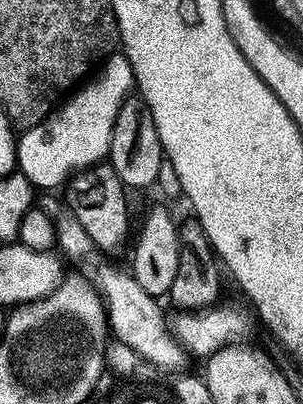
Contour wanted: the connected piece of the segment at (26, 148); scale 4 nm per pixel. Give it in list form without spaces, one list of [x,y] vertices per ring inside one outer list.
[[[118,51],[106,59],[80,88],[70,92],[44,121],[24,130],[16,138],[19,172],[38,190],[57,191],[70,177],[102,164],[109,156],[111,131],[119,109],[134,89],[131,63],[124,52]]]

